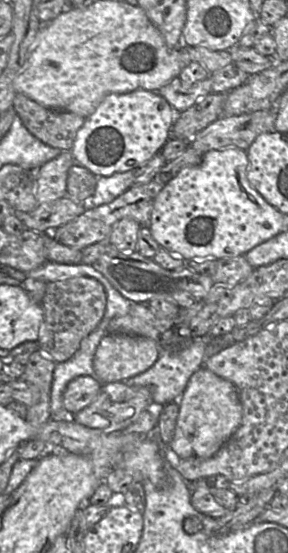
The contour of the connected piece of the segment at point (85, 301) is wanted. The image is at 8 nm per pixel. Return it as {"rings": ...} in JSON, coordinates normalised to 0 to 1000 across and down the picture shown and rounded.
{"rings":[[[250,501],[160,514],[142,546],[153,577],[132,631],[184,653],[219,655],[274,631],[281,617],[347,584],[368,557],[361,519],[319,501]]]}

